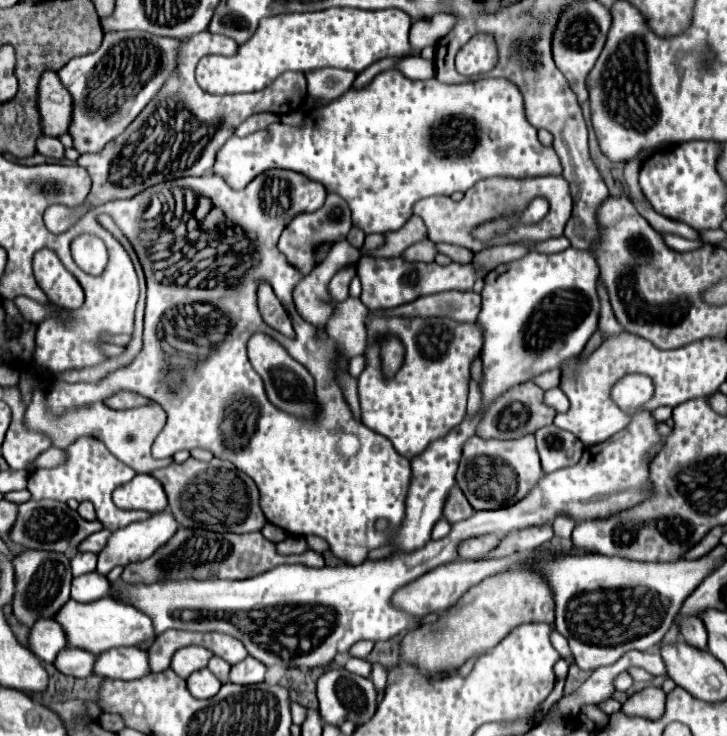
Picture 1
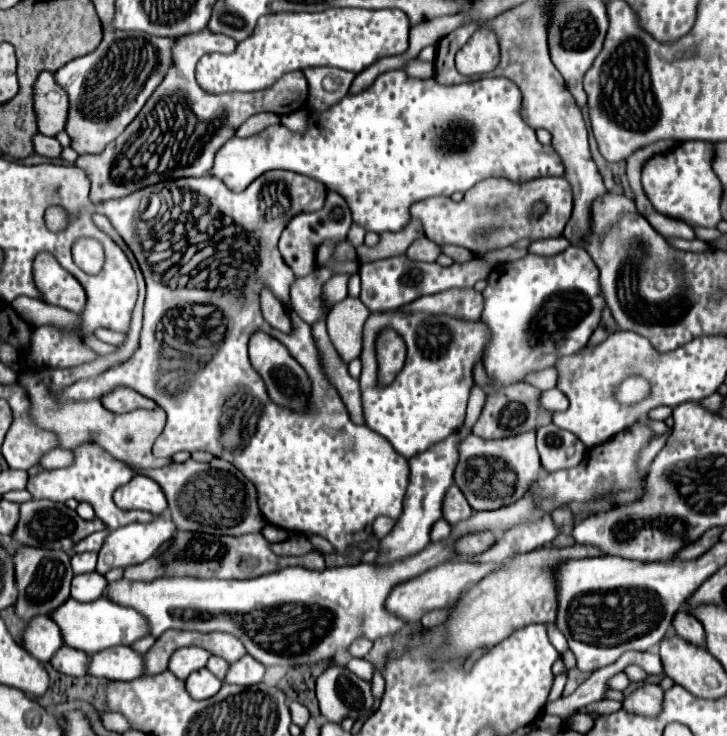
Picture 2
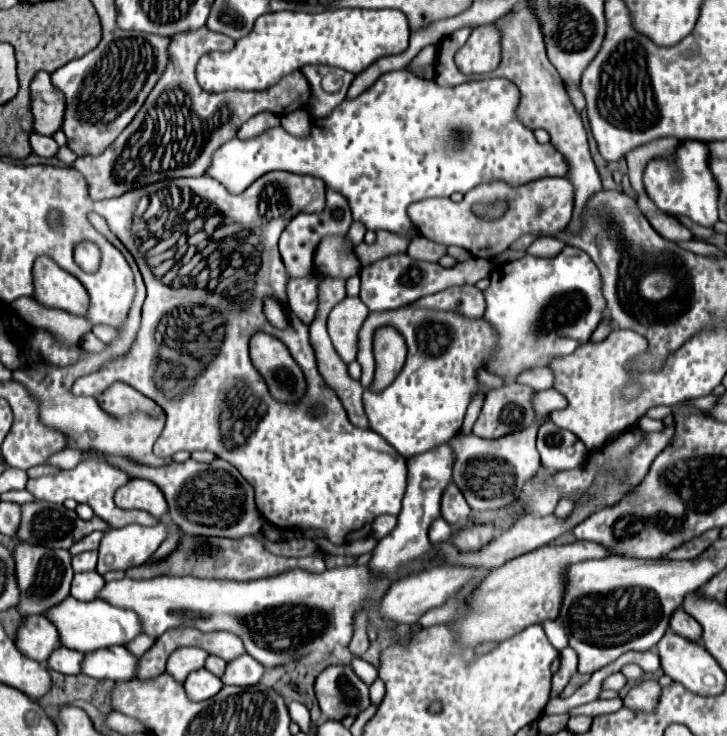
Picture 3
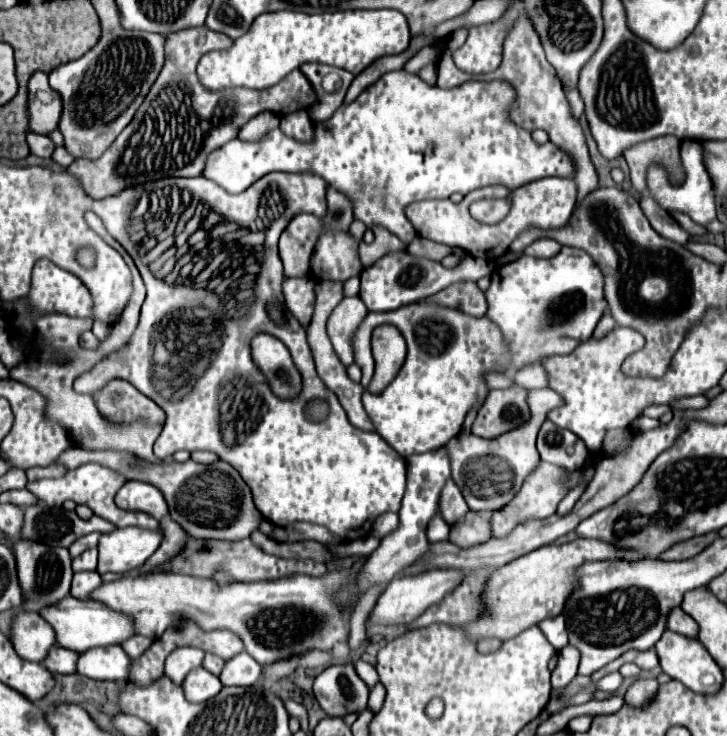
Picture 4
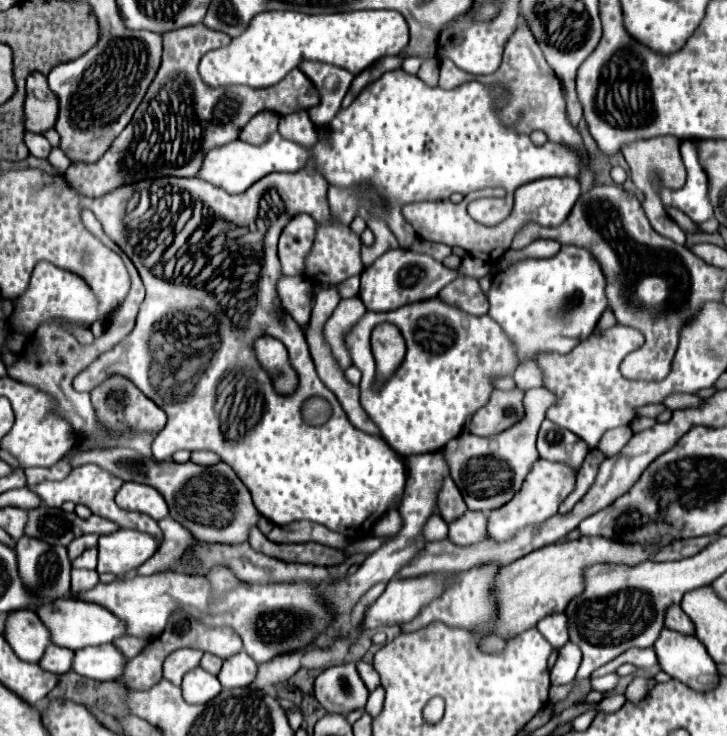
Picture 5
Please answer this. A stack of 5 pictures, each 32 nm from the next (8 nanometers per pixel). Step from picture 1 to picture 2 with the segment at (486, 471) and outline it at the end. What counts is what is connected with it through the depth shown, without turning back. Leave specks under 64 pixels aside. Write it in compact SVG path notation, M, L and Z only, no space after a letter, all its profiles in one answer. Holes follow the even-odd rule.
M534 432L508 440L484 440L470 434L460 444L460 460L454 472L454 482L464 492L472 510L496 510L520 500L536 484L540 470L542 466Z

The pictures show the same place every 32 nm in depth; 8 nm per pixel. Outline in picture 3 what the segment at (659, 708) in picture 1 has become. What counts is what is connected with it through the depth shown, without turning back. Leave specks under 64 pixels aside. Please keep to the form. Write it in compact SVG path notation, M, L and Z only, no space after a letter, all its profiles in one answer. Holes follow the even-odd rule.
M642 680L628 692L628 696L624 698L624 706L634 712L650 714L656 710L660 702L660 694L662 694L662 688L656 680Z

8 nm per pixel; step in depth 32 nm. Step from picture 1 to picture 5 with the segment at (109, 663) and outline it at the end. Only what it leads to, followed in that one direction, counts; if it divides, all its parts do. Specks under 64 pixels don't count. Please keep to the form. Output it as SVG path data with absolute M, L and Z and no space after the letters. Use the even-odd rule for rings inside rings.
M104 644L96 648L86 648L84 652L76 652L76 660L72 666L76 674L92 680L120 680L124 676L124 668L126 668L126 656L114 644Z

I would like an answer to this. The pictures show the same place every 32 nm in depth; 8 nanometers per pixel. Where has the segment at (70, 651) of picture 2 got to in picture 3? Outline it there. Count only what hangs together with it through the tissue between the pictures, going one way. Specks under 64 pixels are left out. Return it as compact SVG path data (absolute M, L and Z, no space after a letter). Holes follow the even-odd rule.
M60 646L52 654L52 660L48 660L48 666L52 670L56 670L56 672L70 674L70 676L78 676L78 674L82 674L82 662L84 662L84 654L82 652Z

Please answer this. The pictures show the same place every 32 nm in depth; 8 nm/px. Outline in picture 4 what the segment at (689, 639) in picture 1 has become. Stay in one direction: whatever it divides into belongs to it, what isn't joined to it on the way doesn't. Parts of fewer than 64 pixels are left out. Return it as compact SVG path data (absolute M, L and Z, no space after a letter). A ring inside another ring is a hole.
M674 608L672 616L668 616L668 630L678 632L686 638L696 638L698 636L698 624L692 620L682 608Z

